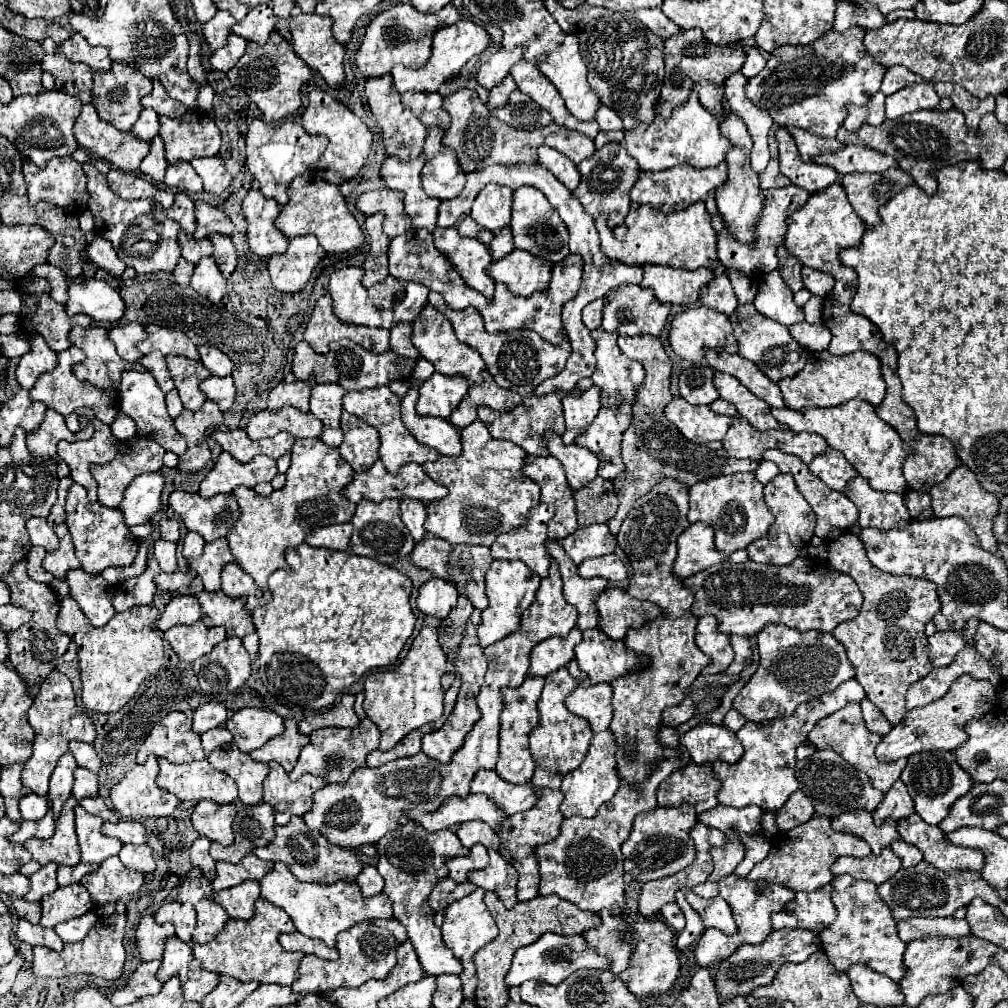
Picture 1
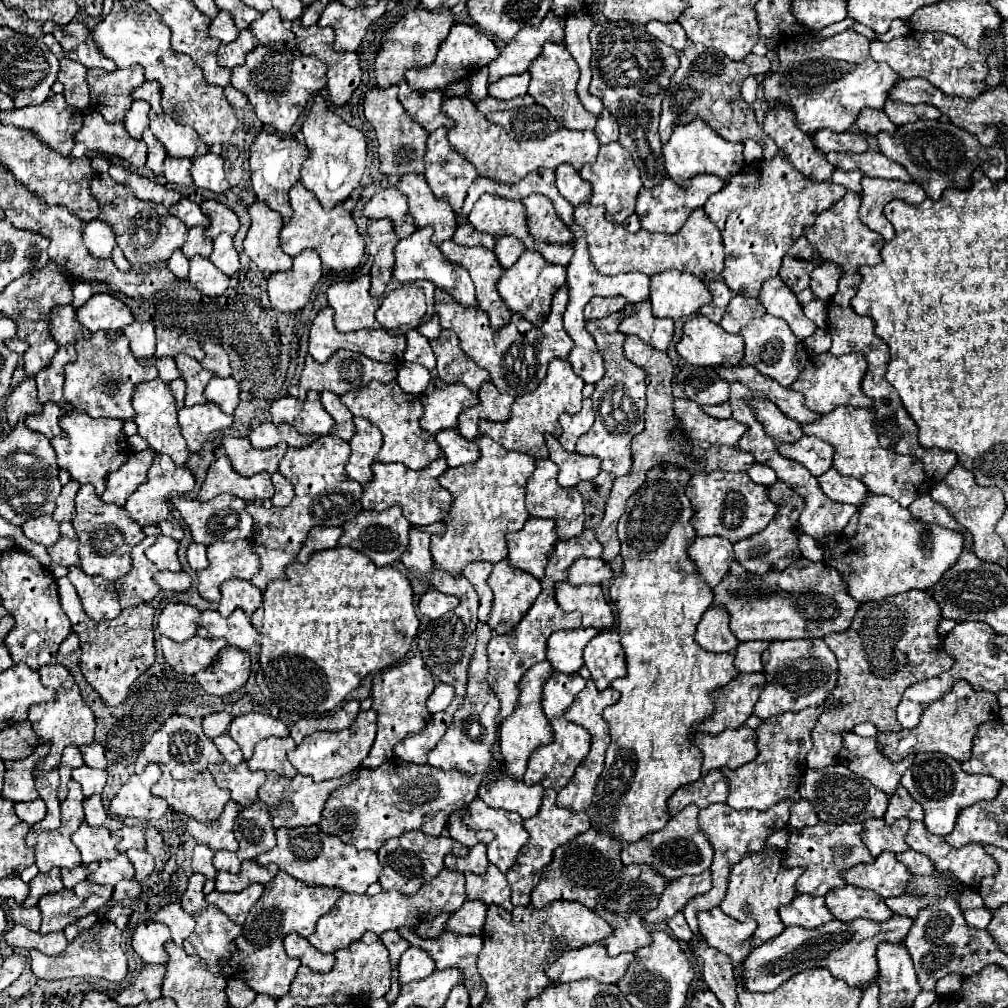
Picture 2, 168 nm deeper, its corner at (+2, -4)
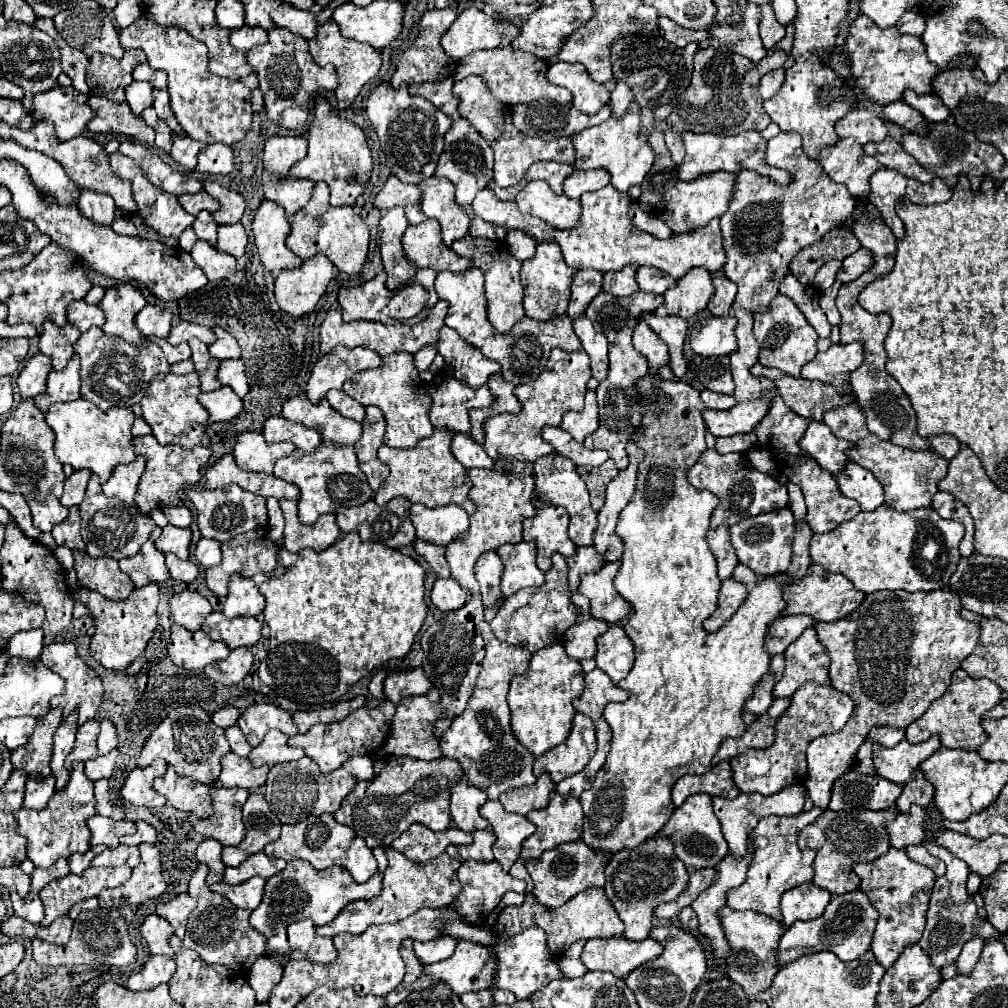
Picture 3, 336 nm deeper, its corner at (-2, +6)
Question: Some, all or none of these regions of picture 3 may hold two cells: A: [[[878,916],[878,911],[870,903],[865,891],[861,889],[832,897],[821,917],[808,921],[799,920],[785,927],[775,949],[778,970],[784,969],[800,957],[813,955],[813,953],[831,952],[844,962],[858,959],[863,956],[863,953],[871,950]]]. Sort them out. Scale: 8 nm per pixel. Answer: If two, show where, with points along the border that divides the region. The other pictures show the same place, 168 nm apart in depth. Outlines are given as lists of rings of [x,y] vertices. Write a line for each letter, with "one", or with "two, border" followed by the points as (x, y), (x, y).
A: one

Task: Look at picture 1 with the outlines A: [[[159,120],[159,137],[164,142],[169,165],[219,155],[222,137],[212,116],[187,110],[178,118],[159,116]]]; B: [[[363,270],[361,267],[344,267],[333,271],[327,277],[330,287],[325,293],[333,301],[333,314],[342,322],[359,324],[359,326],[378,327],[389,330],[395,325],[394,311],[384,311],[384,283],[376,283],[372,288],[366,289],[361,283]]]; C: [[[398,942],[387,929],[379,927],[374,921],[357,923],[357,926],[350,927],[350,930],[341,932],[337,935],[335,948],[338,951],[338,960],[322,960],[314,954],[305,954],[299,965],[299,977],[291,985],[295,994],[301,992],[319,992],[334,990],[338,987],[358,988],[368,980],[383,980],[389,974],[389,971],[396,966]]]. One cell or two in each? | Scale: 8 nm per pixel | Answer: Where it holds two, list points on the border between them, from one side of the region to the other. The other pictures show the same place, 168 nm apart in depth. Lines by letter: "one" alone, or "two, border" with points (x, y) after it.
A: one
B: one
C: one

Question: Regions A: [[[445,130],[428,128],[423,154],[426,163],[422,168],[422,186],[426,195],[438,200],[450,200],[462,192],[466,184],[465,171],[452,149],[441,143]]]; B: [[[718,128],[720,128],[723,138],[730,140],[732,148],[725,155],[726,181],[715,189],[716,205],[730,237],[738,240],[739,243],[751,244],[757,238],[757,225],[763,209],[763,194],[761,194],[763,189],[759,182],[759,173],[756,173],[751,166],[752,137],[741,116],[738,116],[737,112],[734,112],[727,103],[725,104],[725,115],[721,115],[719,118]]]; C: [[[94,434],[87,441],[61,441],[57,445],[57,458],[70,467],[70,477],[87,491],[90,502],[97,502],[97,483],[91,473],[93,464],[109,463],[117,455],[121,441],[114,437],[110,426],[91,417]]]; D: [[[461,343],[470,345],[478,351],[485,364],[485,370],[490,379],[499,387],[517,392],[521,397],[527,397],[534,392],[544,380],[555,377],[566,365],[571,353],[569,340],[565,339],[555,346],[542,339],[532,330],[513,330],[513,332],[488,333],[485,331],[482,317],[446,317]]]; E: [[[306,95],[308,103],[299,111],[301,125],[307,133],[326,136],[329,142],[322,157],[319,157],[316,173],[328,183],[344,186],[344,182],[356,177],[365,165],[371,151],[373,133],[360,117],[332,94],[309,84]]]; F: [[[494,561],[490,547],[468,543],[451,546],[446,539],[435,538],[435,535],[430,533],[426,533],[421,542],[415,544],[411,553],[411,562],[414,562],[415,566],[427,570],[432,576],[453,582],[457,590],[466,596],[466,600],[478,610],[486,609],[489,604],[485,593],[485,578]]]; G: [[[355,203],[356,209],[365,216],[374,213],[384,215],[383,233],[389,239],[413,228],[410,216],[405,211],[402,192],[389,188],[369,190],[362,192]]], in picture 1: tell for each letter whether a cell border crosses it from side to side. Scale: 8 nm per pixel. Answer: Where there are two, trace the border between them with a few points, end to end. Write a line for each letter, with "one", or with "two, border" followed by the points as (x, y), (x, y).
A: one
B: one
C: one
D: one
E: one
F: two, border (452, 546), (446, 562), (446, 574), (451, 581)
G: one

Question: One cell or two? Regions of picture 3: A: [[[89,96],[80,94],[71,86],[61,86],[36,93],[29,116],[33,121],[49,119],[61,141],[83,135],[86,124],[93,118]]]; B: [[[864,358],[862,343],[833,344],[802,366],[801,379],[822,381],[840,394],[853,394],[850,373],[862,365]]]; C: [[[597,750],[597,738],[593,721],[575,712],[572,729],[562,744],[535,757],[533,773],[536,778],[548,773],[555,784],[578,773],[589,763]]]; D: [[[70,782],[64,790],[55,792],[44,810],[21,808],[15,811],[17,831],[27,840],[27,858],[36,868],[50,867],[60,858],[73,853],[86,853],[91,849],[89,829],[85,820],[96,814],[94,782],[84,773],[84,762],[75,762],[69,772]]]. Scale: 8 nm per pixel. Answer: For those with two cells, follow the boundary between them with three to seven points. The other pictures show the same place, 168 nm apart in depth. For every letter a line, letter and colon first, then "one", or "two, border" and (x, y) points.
A: one
B: one
C: one
D: one

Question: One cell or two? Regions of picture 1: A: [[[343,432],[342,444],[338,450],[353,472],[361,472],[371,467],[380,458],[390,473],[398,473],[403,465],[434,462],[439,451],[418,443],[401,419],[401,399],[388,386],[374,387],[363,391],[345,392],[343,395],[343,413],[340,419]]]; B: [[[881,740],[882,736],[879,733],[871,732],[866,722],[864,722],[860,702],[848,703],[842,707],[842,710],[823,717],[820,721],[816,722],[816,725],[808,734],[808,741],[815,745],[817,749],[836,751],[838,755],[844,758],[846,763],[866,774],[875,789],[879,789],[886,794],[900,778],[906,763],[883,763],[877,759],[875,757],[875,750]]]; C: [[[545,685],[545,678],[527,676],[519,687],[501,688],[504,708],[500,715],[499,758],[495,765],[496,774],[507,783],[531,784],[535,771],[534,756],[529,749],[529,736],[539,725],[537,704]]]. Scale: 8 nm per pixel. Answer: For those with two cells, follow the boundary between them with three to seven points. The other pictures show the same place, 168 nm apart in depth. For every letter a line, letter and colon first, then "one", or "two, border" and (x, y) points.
A: two, border (343, 410), (345, 409), (365, 420), (377, 432), (380, 441), (379, 457)
B: one
C: one

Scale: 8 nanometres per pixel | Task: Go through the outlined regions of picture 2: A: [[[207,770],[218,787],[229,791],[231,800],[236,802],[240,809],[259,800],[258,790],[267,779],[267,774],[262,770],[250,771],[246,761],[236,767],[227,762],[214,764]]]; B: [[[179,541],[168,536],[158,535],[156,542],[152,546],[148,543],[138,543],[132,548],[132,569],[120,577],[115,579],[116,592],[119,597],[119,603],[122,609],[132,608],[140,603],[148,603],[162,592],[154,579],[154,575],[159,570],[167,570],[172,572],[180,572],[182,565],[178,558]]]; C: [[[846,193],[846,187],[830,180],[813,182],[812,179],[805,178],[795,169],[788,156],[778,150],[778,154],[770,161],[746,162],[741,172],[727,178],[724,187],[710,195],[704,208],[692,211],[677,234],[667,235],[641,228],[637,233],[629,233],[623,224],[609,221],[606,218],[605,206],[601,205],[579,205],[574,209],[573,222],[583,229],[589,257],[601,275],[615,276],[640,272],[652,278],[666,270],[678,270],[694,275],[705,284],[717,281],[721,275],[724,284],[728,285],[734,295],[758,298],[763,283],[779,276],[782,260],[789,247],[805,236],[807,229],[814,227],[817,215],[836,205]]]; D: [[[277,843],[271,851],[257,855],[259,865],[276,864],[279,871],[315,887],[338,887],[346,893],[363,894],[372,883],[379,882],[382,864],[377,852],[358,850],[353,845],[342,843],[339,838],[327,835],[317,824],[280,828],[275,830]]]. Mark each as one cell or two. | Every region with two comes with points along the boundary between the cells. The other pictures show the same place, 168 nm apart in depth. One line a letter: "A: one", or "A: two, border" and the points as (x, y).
A: one
B: two, border (150, 546), (144, 553), (158, 570)
C: two, border (703, 208), (721, 235), (724, 248), (724, 268), (721, 274)
D: one

